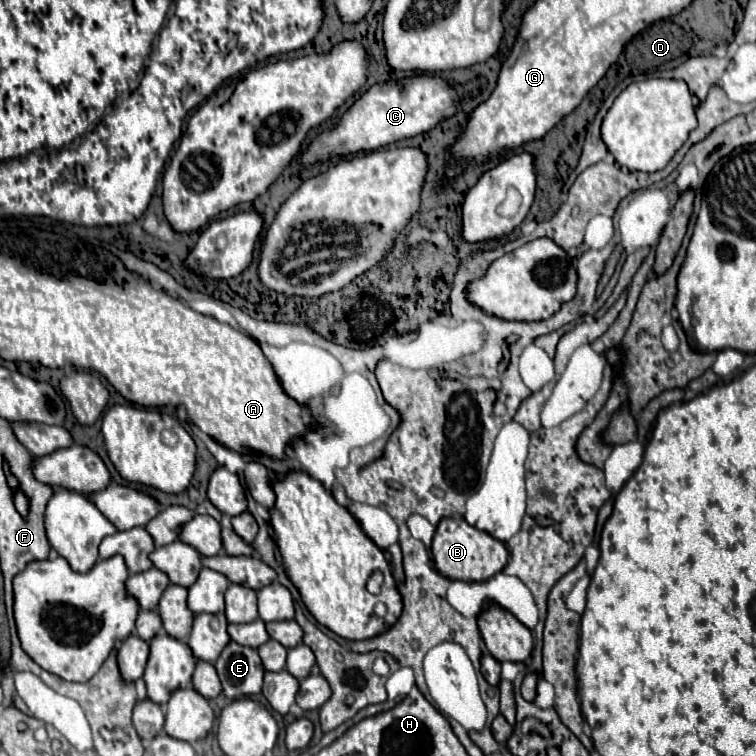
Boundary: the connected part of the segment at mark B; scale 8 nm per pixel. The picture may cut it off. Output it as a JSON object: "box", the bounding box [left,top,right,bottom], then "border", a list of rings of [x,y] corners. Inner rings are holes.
{"box":[431,518,509,580],"border":[[[443,518],[437,524],[433,542],[431,542],[431,556],[433,566],[449,580],[489,580],[497,572],[501,572],[507,564],[509,552],[507,546],[499,540],[495,540],[491,534],[481,532],[473,526],[469,526],[463,518]]]}

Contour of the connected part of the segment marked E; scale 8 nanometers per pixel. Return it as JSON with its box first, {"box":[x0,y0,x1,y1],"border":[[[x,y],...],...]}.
{"box":[215,642,265,700],"border":[[[229,642],[217,658],[215,668],[227,698],[233,700],[261,692],[265,670],[255,648],[245,648],[237,642]]]}

